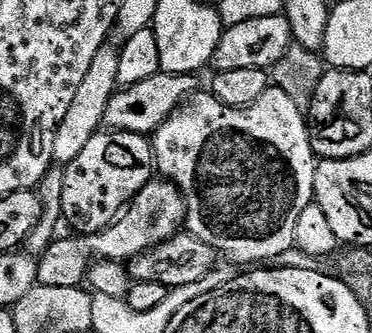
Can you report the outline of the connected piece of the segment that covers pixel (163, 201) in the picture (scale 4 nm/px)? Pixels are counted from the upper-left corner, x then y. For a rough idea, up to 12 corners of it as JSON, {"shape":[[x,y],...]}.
{"shape":[[150,180],[103,232],[55,238],[38,283],[77,289],[183,231],[186,199]]}

